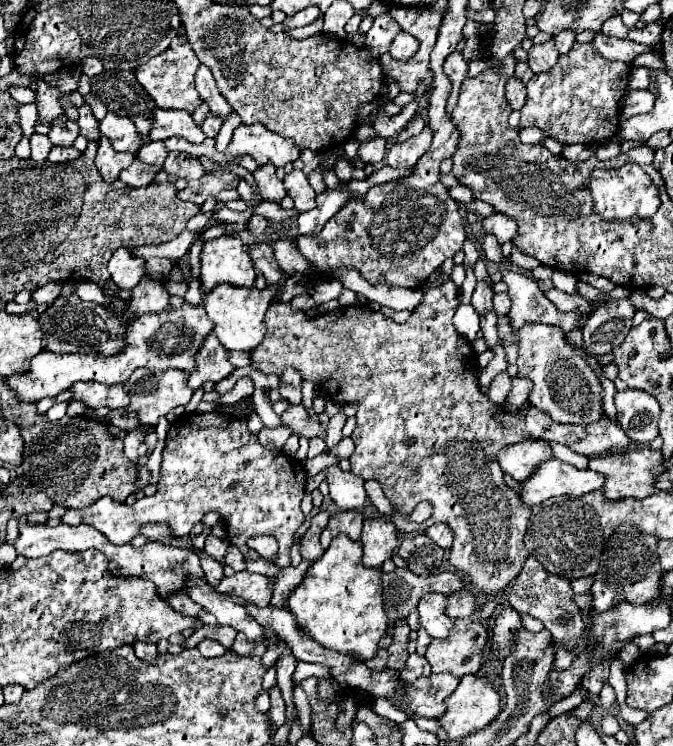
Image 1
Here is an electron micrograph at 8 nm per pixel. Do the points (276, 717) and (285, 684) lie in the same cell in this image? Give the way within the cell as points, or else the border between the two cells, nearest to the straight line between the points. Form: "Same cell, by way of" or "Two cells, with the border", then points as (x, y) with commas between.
Two cells, with the border (277, 686), (287, 706), (286, 724)

